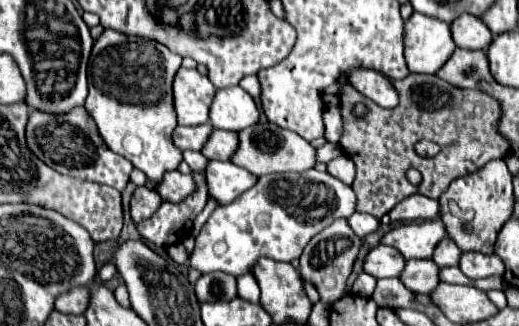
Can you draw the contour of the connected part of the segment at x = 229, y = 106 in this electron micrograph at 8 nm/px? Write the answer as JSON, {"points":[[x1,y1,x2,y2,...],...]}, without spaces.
{"points":[[228,86,224,90,216,90,212,106,210,106,210,124,214,128,240,132,258,122,258,108,252,96,240,86]]}

